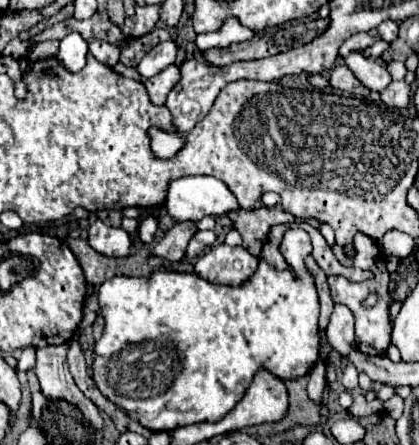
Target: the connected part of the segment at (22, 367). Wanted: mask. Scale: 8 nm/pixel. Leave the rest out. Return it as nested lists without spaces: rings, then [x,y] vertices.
[[[25,349],[21,359],[19,359],[19,365],[17,365],[17,371],[29,371],[35,367],[35,349]]]

